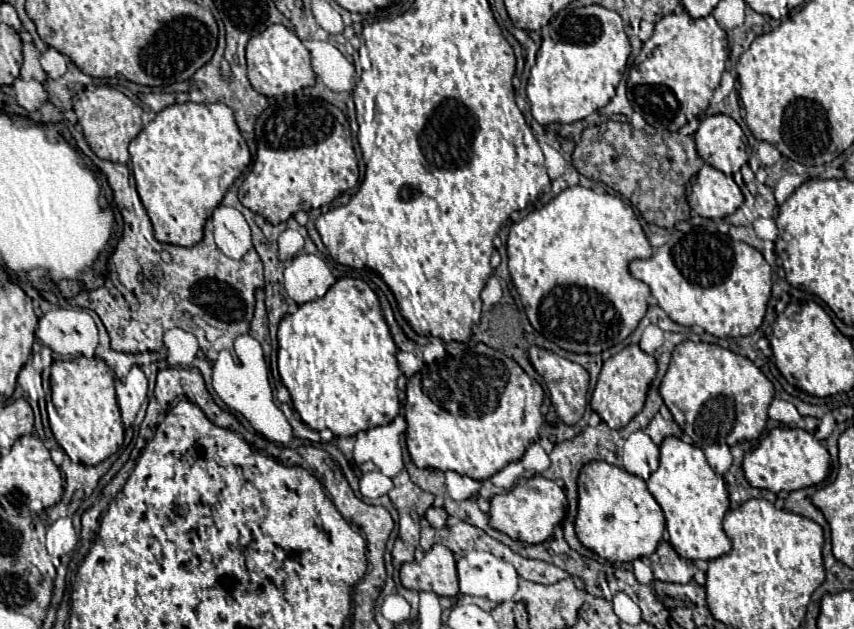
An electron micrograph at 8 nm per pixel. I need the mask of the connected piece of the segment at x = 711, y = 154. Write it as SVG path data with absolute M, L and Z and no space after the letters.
M725 114L707 116L695 132L695 144L703 162L723 170L727 176L737 172L749 160L743 130Z

